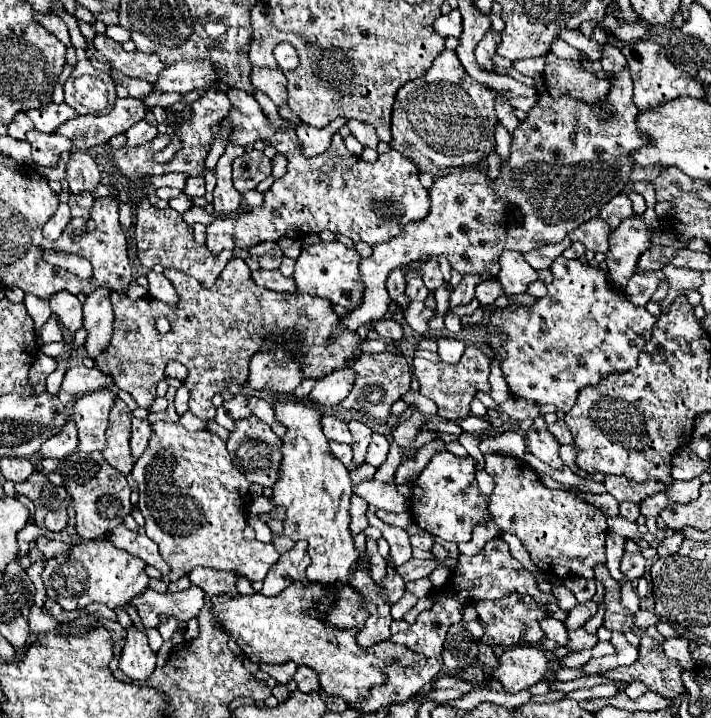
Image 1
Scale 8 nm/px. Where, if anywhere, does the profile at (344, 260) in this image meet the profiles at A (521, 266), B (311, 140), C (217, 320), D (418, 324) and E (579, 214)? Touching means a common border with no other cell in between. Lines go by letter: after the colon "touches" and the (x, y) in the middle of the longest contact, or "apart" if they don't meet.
A: apart
B: apart
C: touches (315, 295)
D: apart
E: touches (362, 283)

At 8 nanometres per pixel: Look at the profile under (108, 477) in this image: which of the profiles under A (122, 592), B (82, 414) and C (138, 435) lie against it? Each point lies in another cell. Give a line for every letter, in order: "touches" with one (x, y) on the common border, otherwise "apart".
A: touches (95, 537)
B: touches (88, 452)
C: apart

